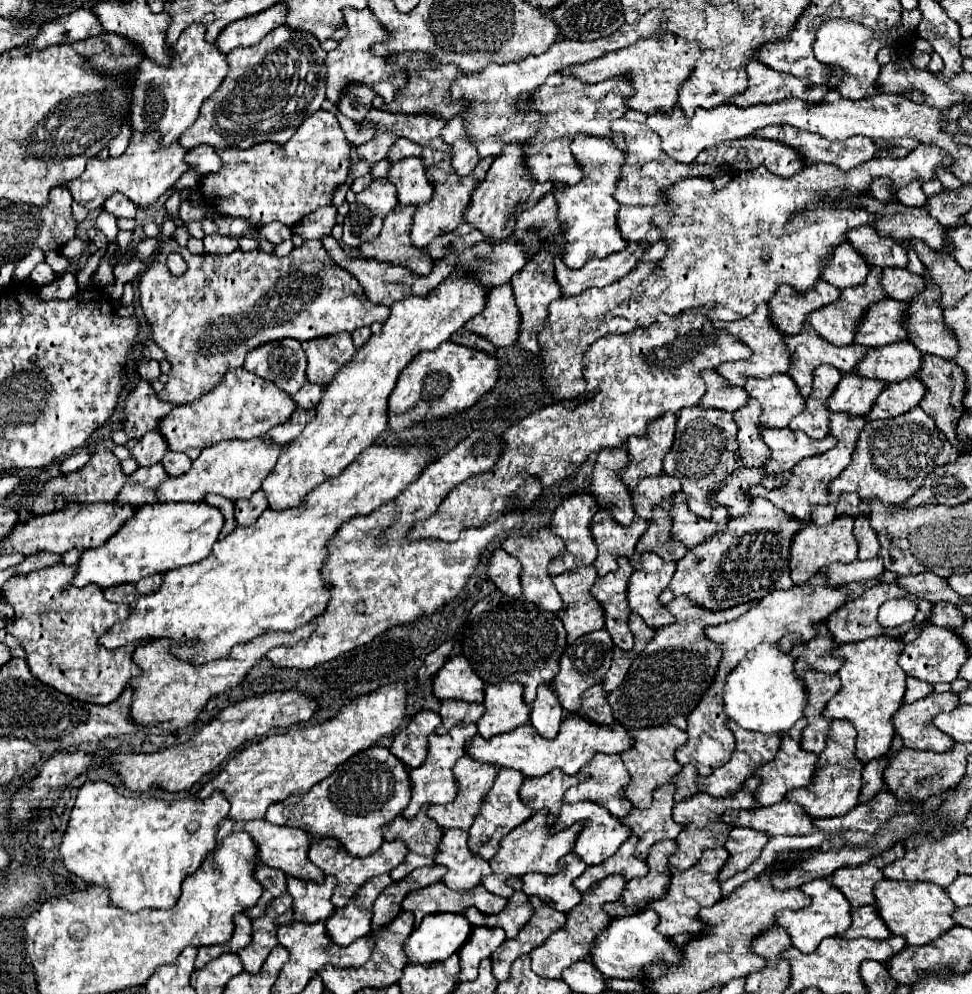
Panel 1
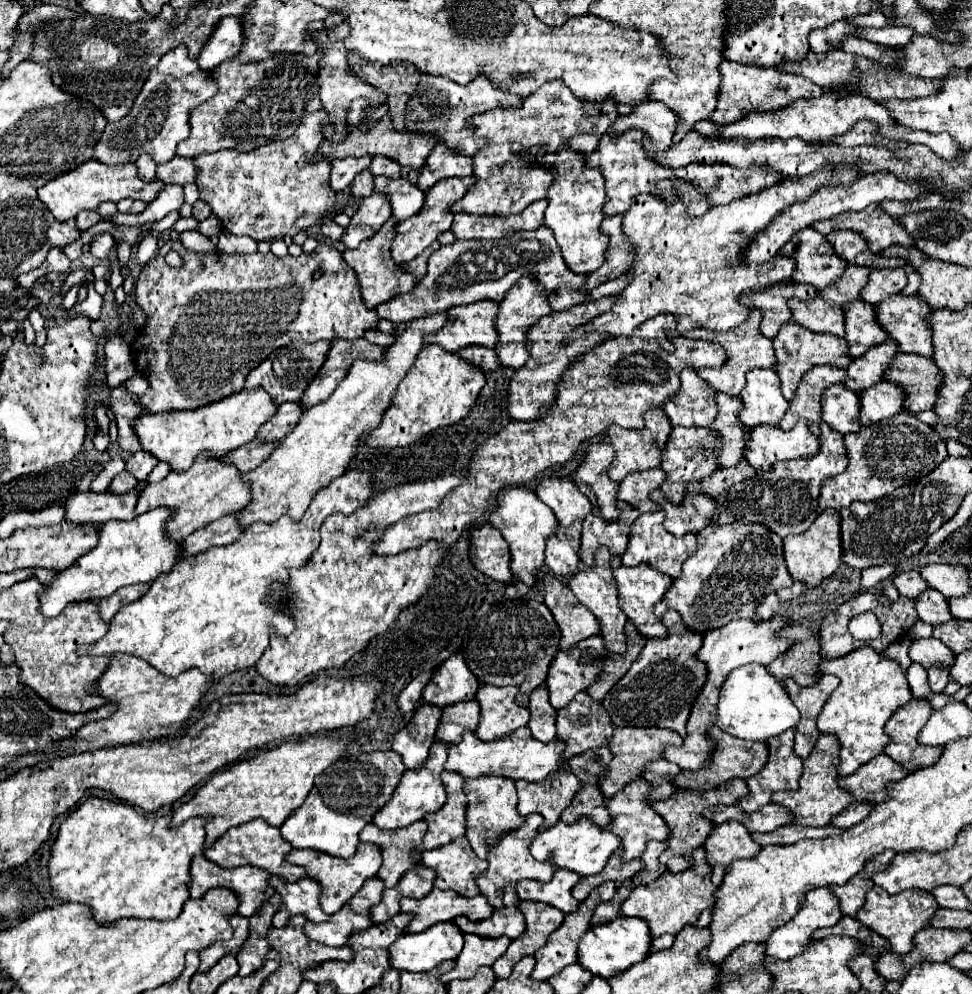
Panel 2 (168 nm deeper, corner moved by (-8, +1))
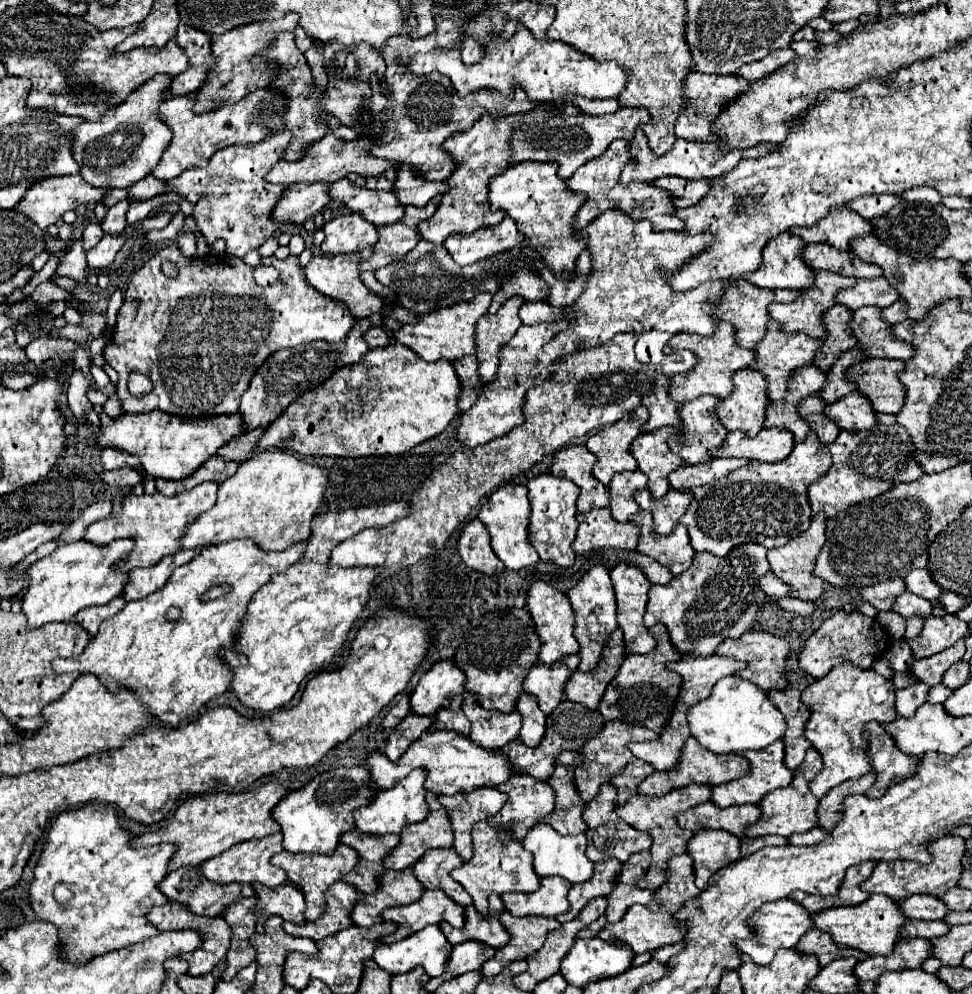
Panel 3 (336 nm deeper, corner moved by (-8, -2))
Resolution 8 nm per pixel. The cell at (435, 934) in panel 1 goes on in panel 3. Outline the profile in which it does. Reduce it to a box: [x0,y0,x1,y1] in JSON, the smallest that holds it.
[373,925,453,977]

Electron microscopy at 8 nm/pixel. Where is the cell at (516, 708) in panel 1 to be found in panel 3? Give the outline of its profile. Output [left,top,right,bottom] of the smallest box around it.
[463,693,521,749]

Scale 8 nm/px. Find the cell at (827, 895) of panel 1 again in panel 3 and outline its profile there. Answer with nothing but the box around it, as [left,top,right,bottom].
[737,899,813,963]

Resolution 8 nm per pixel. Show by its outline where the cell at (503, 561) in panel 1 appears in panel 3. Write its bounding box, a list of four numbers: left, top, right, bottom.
[457,517,505,575]

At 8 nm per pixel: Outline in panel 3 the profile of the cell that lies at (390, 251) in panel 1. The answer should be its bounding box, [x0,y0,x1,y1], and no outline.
[305,253,385,319]

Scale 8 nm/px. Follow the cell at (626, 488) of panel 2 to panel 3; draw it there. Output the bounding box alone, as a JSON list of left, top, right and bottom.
[609,471,647,523]

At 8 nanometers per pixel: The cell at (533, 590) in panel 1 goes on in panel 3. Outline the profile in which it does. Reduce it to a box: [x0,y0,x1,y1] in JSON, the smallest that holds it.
[477,483,539,571]

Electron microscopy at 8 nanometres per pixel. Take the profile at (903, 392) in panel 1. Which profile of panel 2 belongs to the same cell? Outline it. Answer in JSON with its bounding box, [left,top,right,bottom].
[859,380,903,426]

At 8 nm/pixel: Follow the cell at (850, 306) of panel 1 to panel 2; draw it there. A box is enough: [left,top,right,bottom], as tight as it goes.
[789,264,869,336]

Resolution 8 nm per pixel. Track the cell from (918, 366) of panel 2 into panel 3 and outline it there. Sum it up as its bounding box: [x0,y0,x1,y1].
[849,359,905,413]

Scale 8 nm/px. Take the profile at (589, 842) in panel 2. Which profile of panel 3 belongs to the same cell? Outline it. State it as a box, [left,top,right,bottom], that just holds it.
[523,825,593,883]

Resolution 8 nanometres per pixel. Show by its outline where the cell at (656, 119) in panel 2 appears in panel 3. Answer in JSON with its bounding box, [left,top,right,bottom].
[511,107,649,179]

